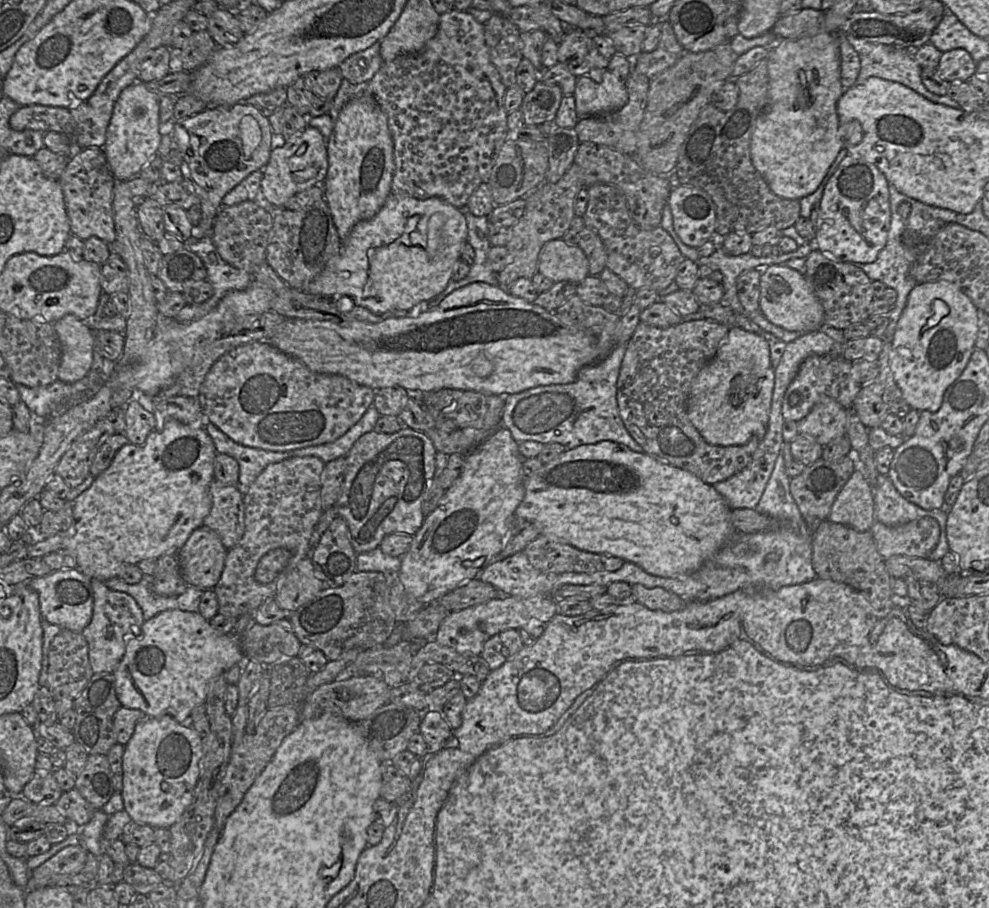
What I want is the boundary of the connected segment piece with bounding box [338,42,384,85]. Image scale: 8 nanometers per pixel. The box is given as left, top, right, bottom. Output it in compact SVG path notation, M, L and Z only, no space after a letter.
M380 42L346 58L339 66L343 79L353 85L371 80L383 65Z

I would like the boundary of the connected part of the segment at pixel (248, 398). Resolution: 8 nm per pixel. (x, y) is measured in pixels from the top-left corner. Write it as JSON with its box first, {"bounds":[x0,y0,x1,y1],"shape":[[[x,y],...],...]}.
{"bounds":[198,342,375,451],"shape":[[[252,342],[221,356],[198,395],[202,412],[234,442],[269,451],[329,443],[347,432],[373,404],[375,391],[348,378],[311,371],[268,342]]]}

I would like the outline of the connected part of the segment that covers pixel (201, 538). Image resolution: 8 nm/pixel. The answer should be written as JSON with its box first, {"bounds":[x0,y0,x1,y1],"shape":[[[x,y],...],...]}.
{"bounds":[178,526,227,589],"shape":[[[206,526],[195,529],[178,551],[180,572],[186,584],[213,589],[221,577],[227,552],[215,531]]]}

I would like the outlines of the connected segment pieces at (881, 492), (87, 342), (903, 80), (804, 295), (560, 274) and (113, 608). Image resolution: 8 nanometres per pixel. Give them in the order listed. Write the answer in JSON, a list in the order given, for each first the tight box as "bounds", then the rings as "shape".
[{"bounds":[873,475,950,562],"shape":[[[879,475],[873,490],[875,522],[896,527],[924,518],[934,518],[940,526],[939,541],[929,559],[939,562],[950,551],[946,525],[948,512],[944,509],[925,510],[901,496],[887,475]]]},{"bounds":[53,314,93,384],"shape":[[[71,314],[63,316],[53,325],[62,348],[58,380],[69,384],[82,380],[93,364],[93,332]]]},{"bounds":[844,33,961,109],"shape":[[[846,33],[844,35],[846,37],[846,40],[858,54],[860,60],[860,70],[855,81],[855,85],[864,83],[869,77],[877,77],[884,80],[900,83],[914,90],[916,93],[920,94],[925,99],[933,103],[961,109],[958,103],[950,99],[947,95],[936,95],[925,88],[921,81],[921,68],[917,64],[914,57],[915,50],[912,50],[911,48],[896,47],[893,45],[864,41],[858,39],[851,33]]]},{"bounds":[760,265,824,331],"shape":[[[769,265],[760,276],[760,311],[774,325],[788,331],[820,331],[824,321],[823,307],[804,275],[785,265]]]},{"bounds":[538,239,589,284],"shape":[[[554,239],[546,242],[540,250],[538,272],[554,283],[568,281],[578,284],[589,275],[589,262],[578,245],[569,245],[562,239]]]},{"bounds":[81,579,145,674],"shape":[[[91,579],[93,591],[93,614],[90,623],[81,634],[89,649],[89,661],[95,674],[114,673],[122,660],[130,640],[138,637],[145,622],[143,612],[136,600],[129,594],[109,589],[105,582]]]}]

